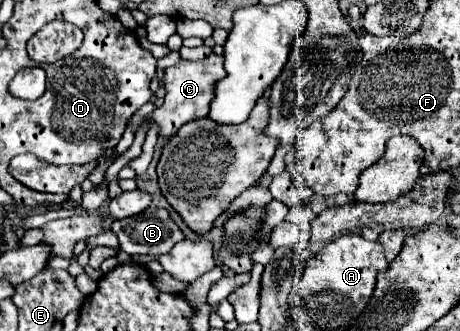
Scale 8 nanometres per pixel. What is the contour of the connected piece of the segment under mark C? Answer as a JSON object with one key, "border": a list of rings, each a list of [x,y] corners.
{"border":[[[210,55],[204,61],[184,61],[180,59],[176,65],[166,69],[166,97],[164,105],[154,109],[154,123],[160,125],[160,135],[162,137],[172,137],[184,123],[192,119],[202,119],[210,111],[210,103],[214,99],[214,85],[226,77],[224,69],[224,55]]]}

